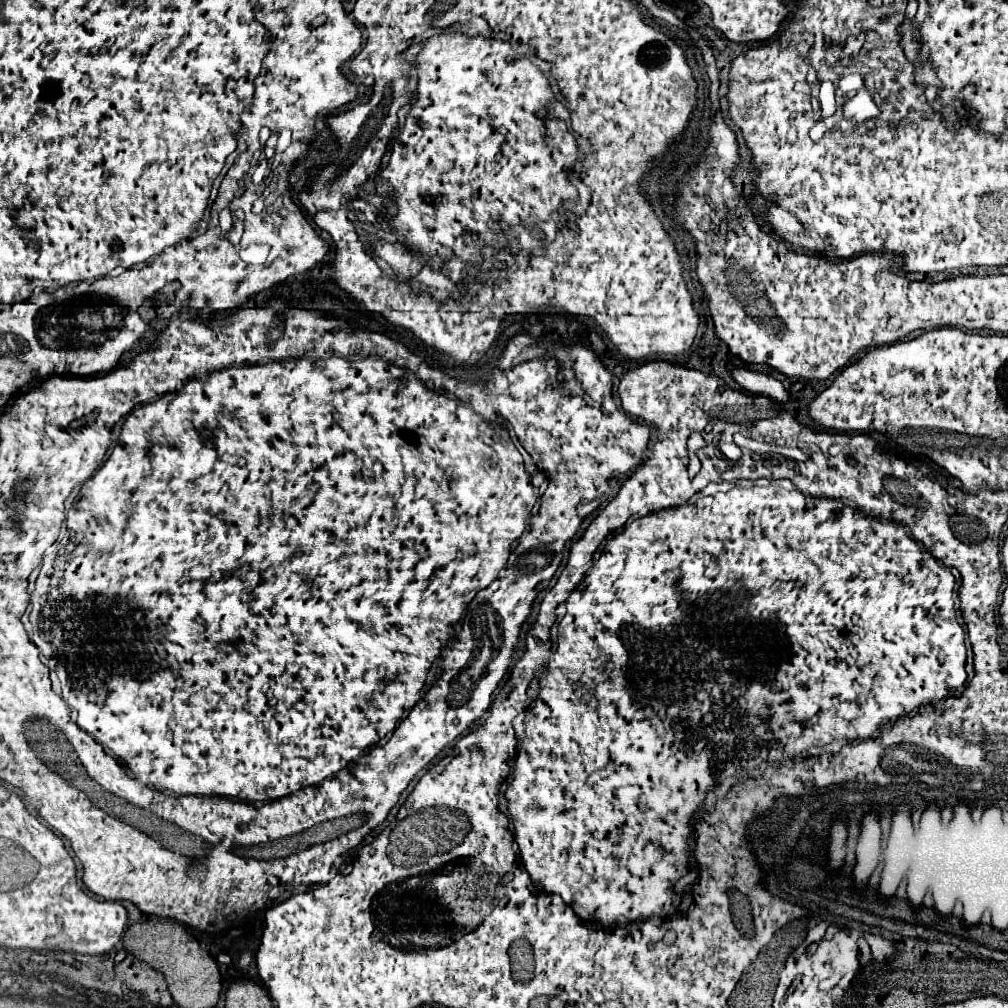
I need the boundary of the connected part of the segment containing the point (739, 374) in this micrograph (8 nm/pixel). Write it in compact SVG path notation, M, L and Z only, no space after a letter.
M740 367L740 369L734 369L732 375L740 387L744 387L746 391L750 391L754 395L764 395L778 403L788 401L788 391L784 389L784 385L780 381L776 381L774 377L770 377L768 373L756 373L756 371Z

